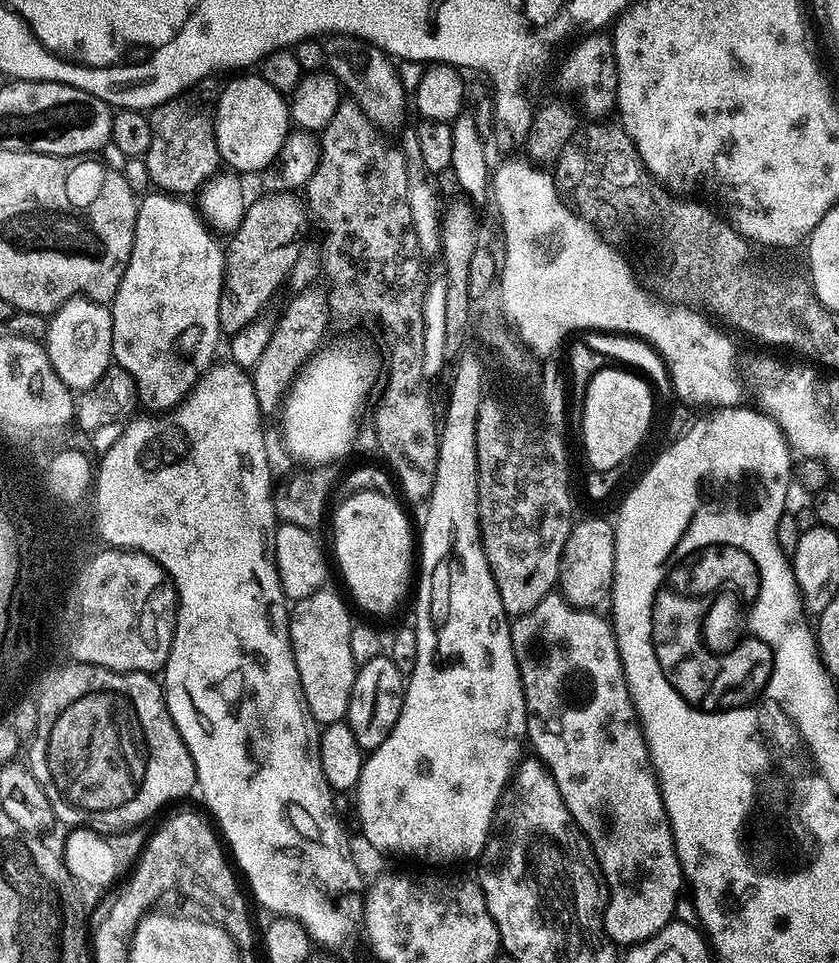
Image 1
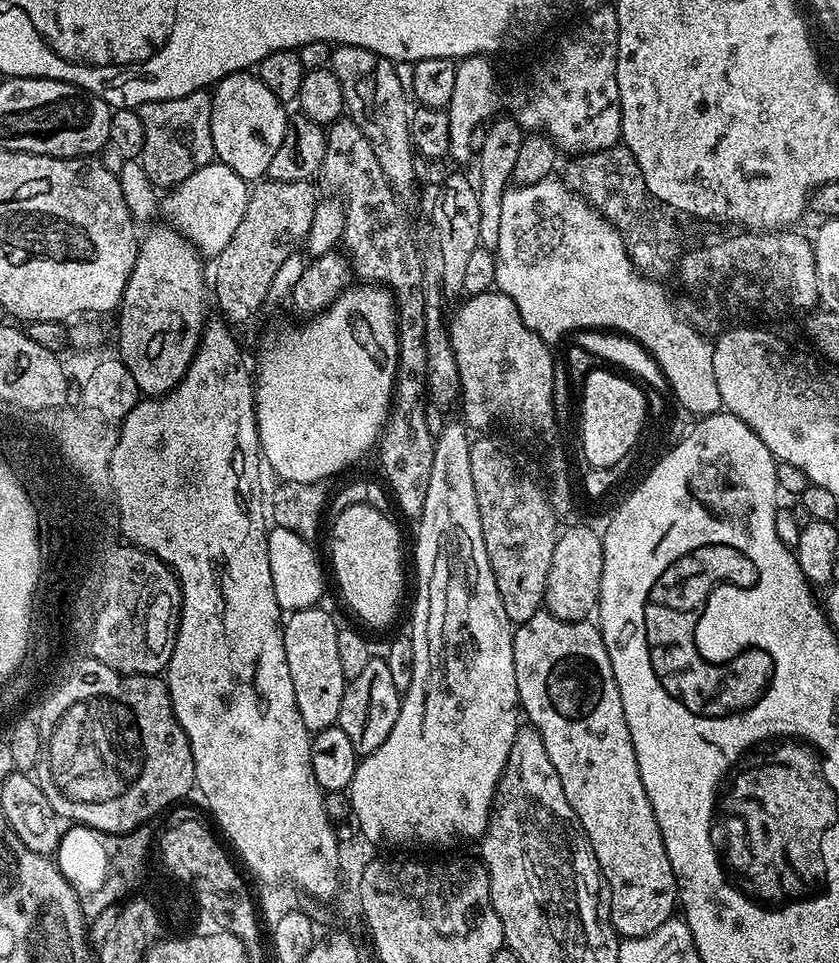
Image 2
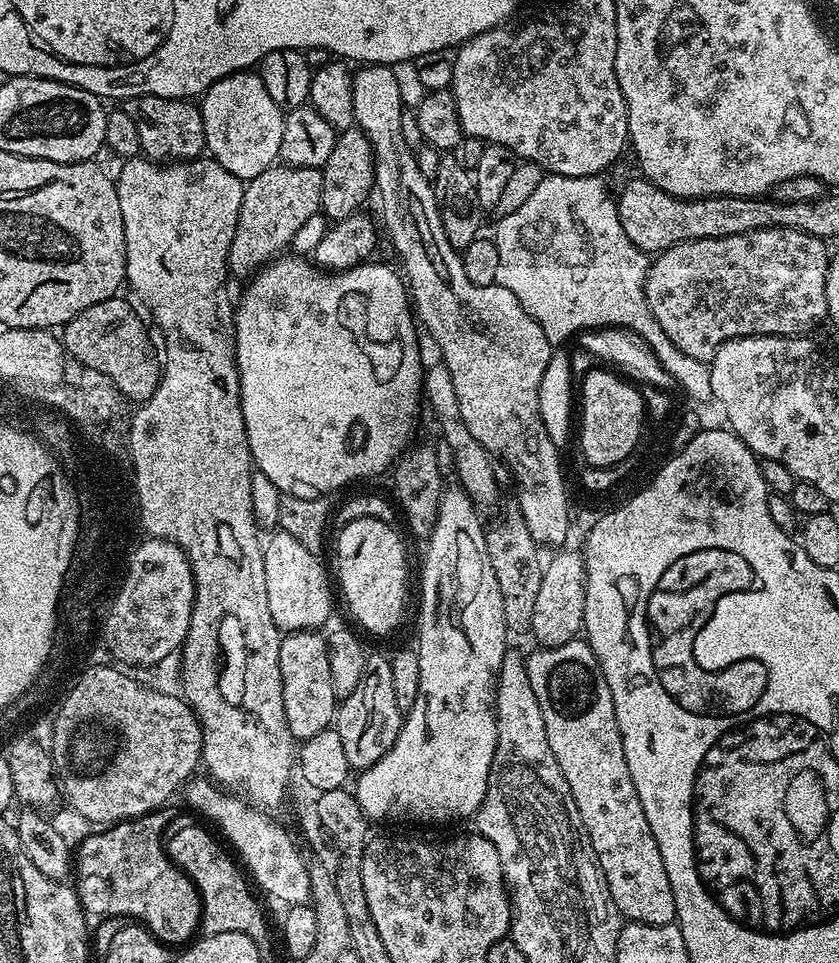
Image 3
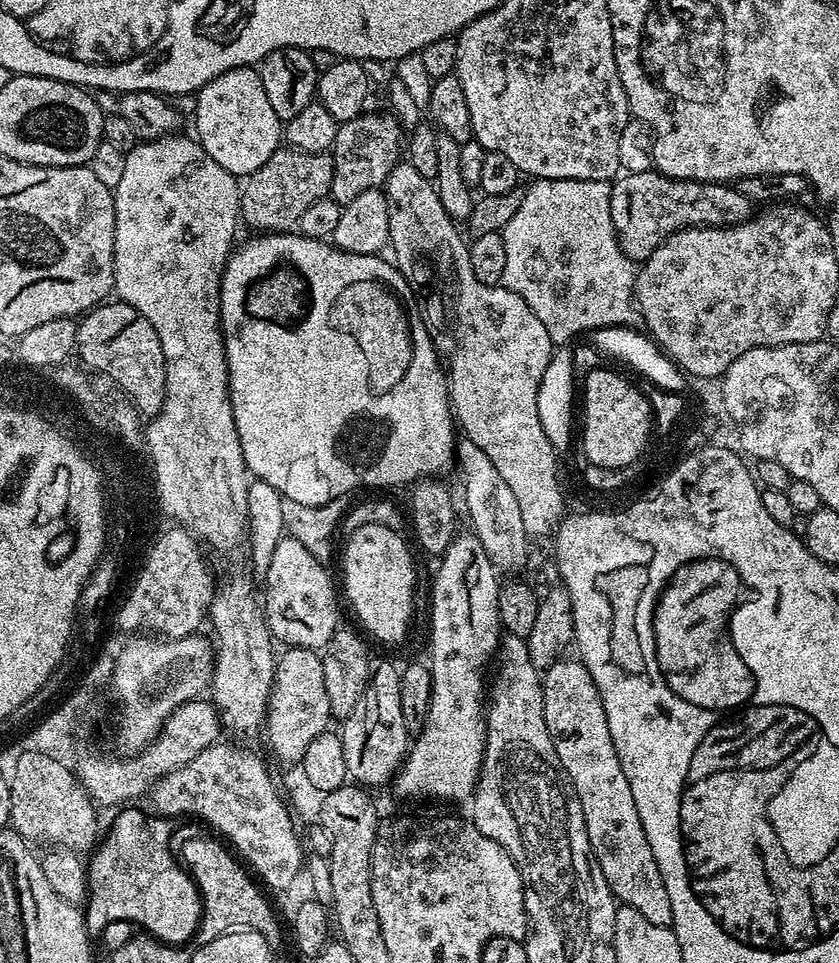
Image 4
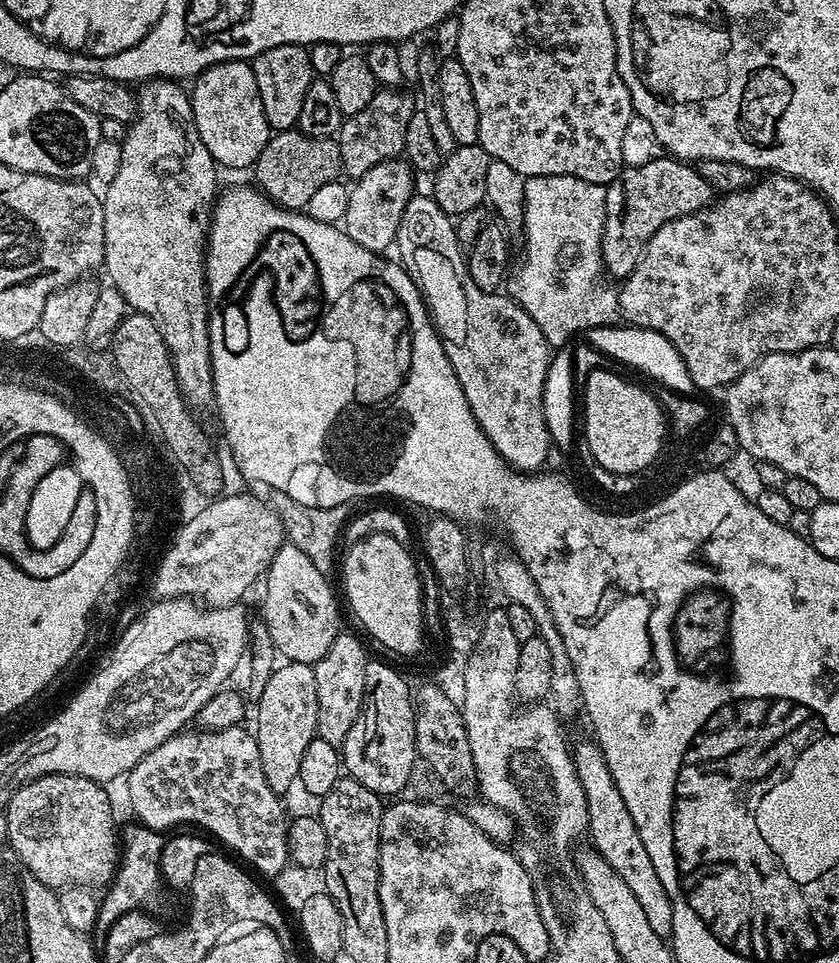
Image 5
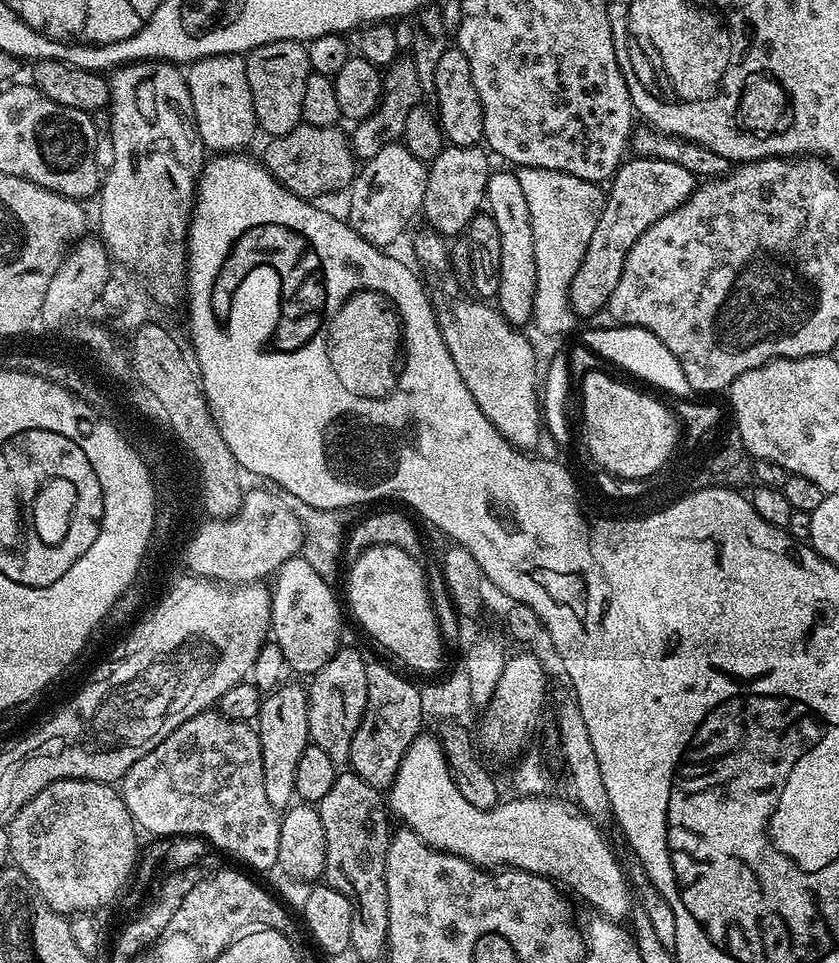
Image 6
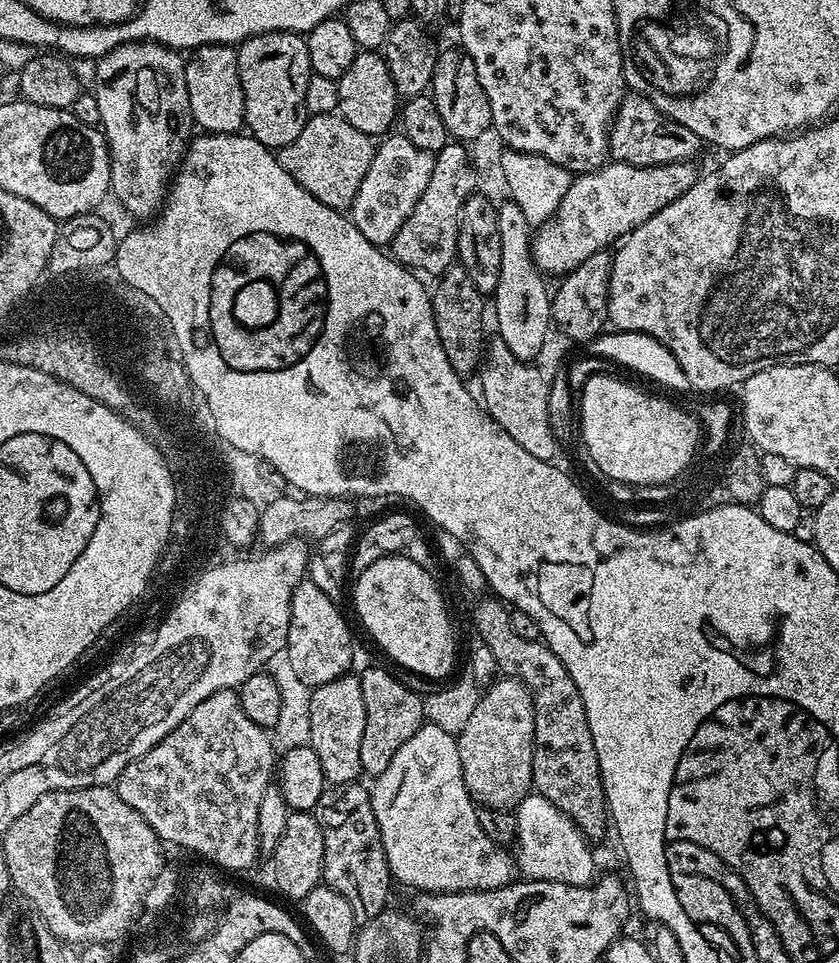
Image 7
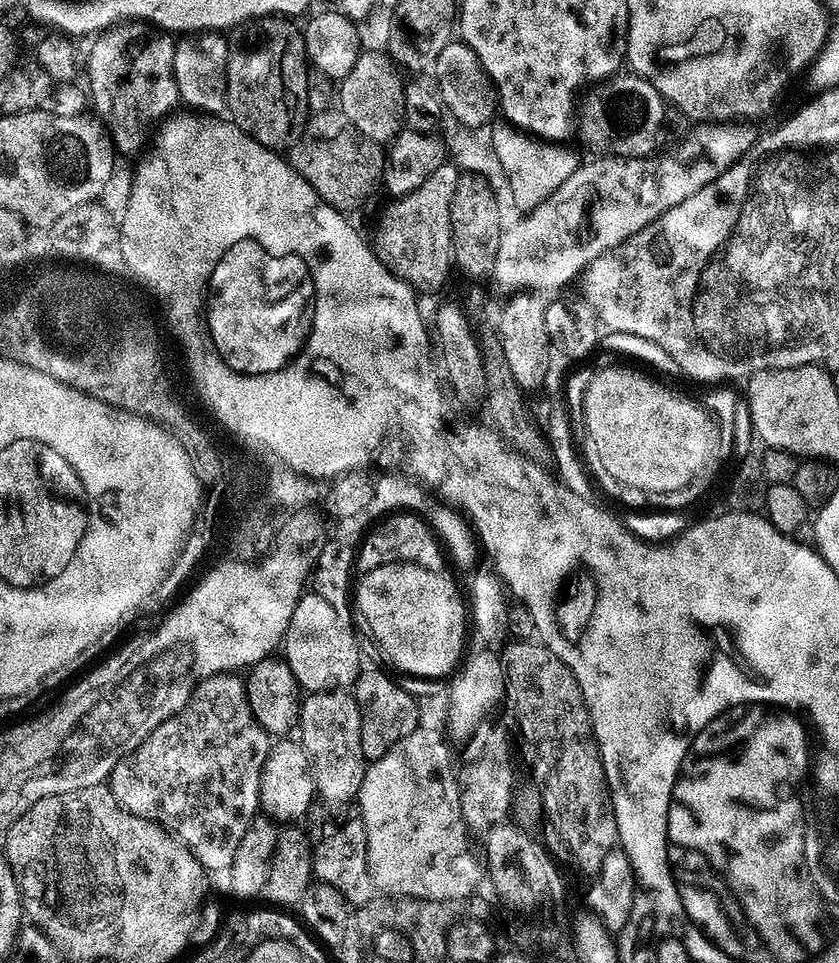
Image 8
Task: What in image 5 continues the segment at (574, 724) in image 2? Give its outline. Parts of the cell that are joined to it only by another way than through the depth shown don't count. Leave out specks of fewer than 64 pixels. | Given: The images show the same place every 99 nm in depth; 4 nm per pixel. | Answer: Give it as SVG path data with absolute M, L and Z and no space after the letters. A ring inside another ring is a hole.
M589 742L571 749L572 761L578 774L578 782L582 782L582 790L586 794L588 807L587 835L592 835L591 847L610 862L610 866L626 886L630 886L634 898L646 913L654 934L665 938L671 937L674 926L674 906L670 902L670 894L666 894L666 886L658 878L658 870L654 870L654 862L650 862L650 854L646 854L646 845L642 843L642 834L638 834L638 826L634 826L634 818L630 818L630 810L626 810L626 802L622 802L622 794L618 794L618 786L610 774L610 766L606 766L606 758L599 744Z

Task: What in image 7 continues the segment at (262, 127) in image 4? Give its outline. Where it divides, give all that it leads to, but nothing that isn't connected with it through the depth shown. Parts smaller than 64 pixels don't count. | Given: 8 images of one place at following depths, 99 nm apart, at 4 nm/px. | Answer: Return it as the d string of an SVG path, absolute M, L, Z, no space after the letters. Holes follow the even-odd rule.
M203 44L200 48L191 49L190 55L185 59L184 69L186 94L190 94L190 110L195 127L205 133L239 133L245 127L245 122L236 48L231 44Z

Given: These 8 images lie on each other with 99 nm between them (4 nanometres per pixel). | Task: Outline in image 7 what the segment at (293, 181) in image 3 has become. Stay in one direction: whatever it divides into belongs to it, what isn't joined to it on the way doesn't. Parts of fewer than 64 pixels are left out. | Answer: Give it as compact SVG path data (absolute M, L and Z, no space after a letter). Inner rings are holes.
M327 112L308 116L302 134L278 149L278 159L282 170L286 170L302 190L314 194L318 202L337 210L348 210L354 202L354 194L358 194L358 186L362 186L362 178L366 178L366 170L370 170L375 153L373 137L362 134L362 130L354 130L344 116Z

